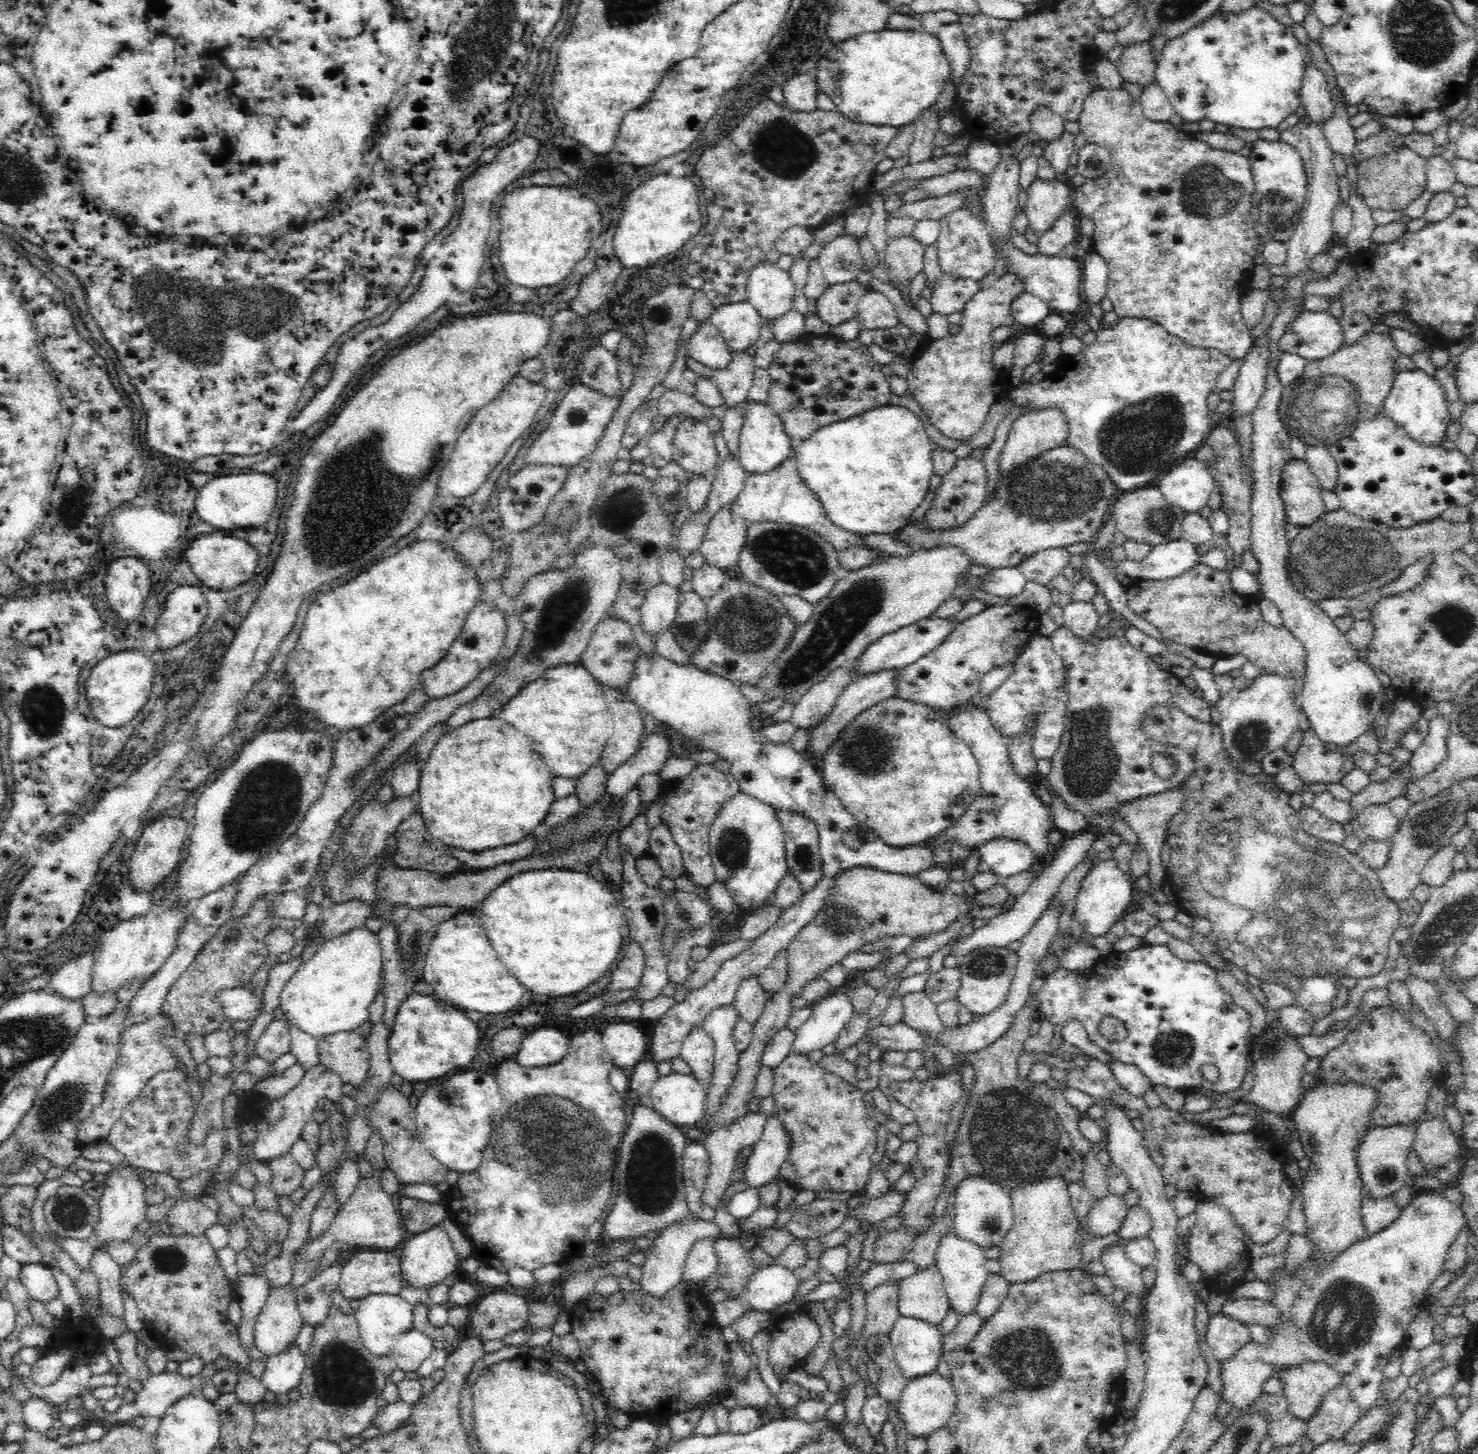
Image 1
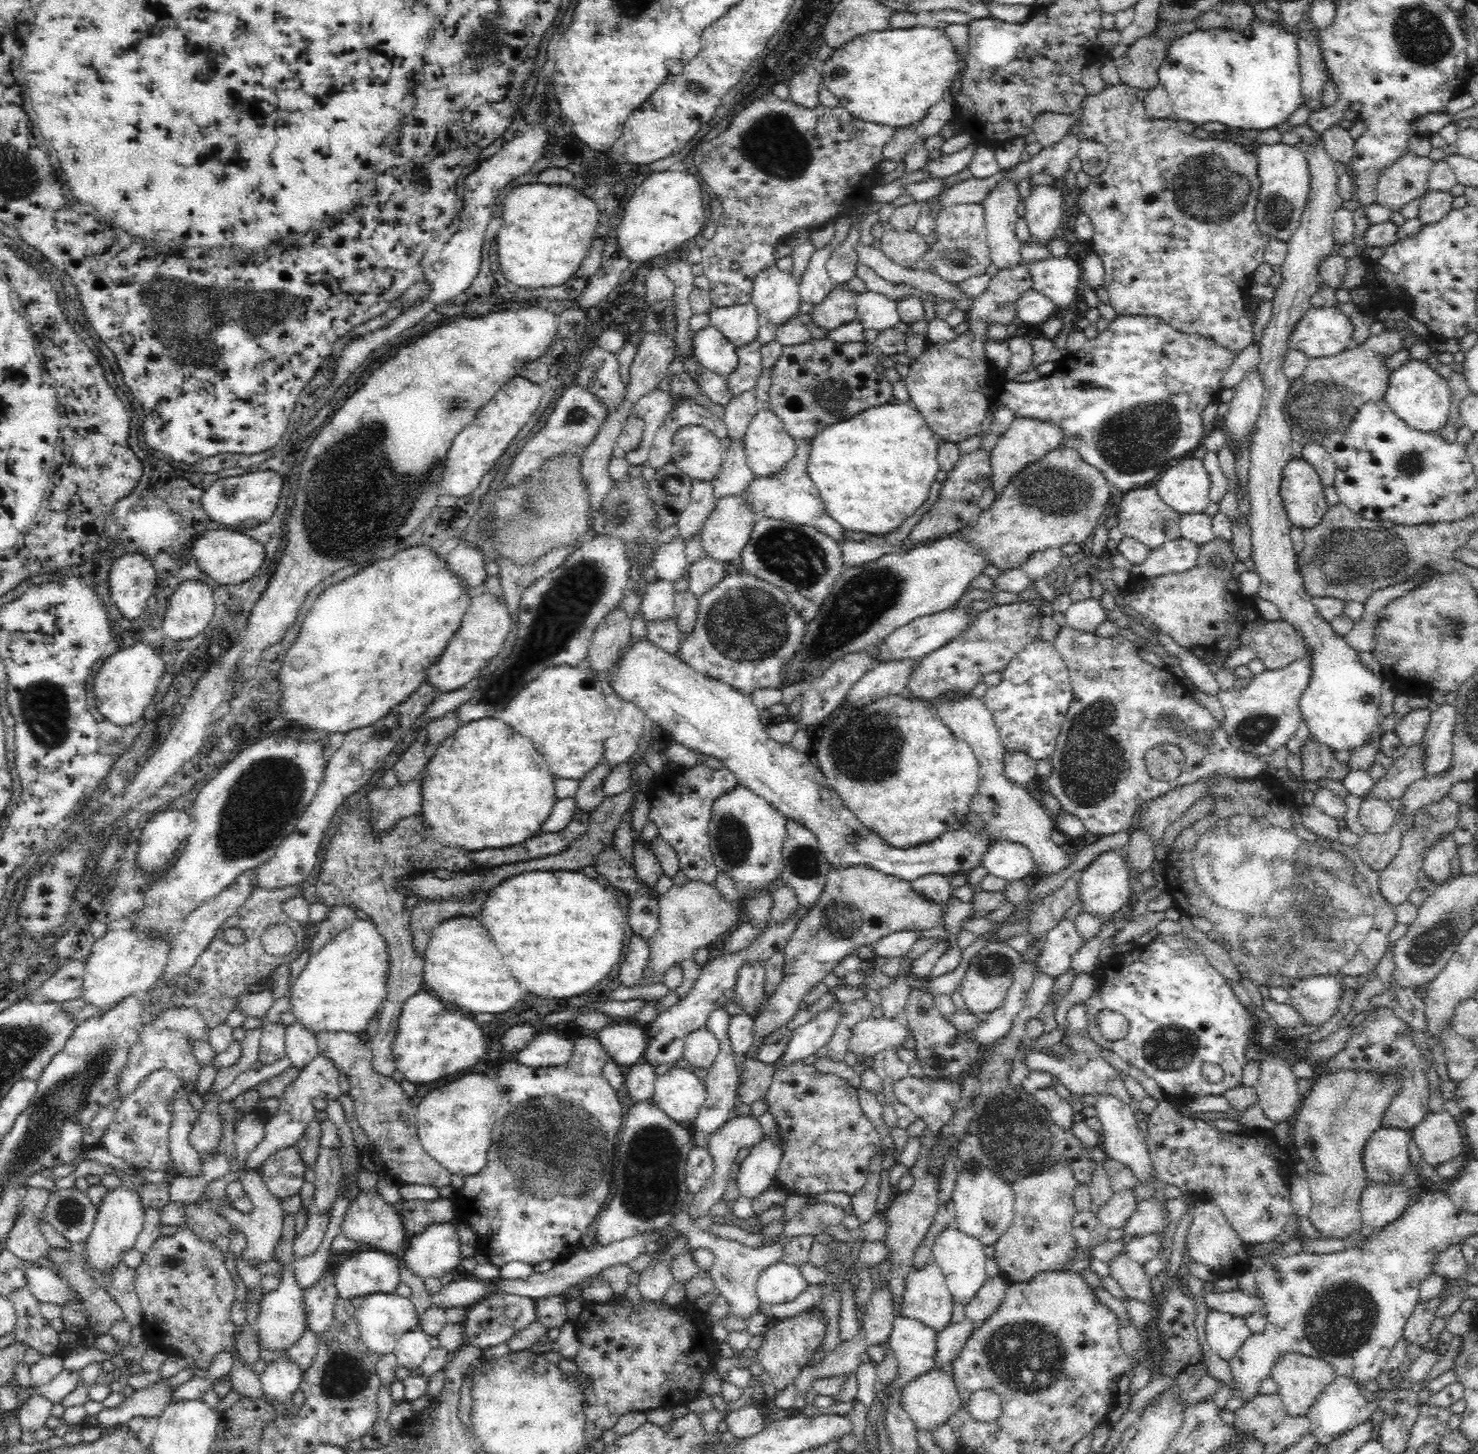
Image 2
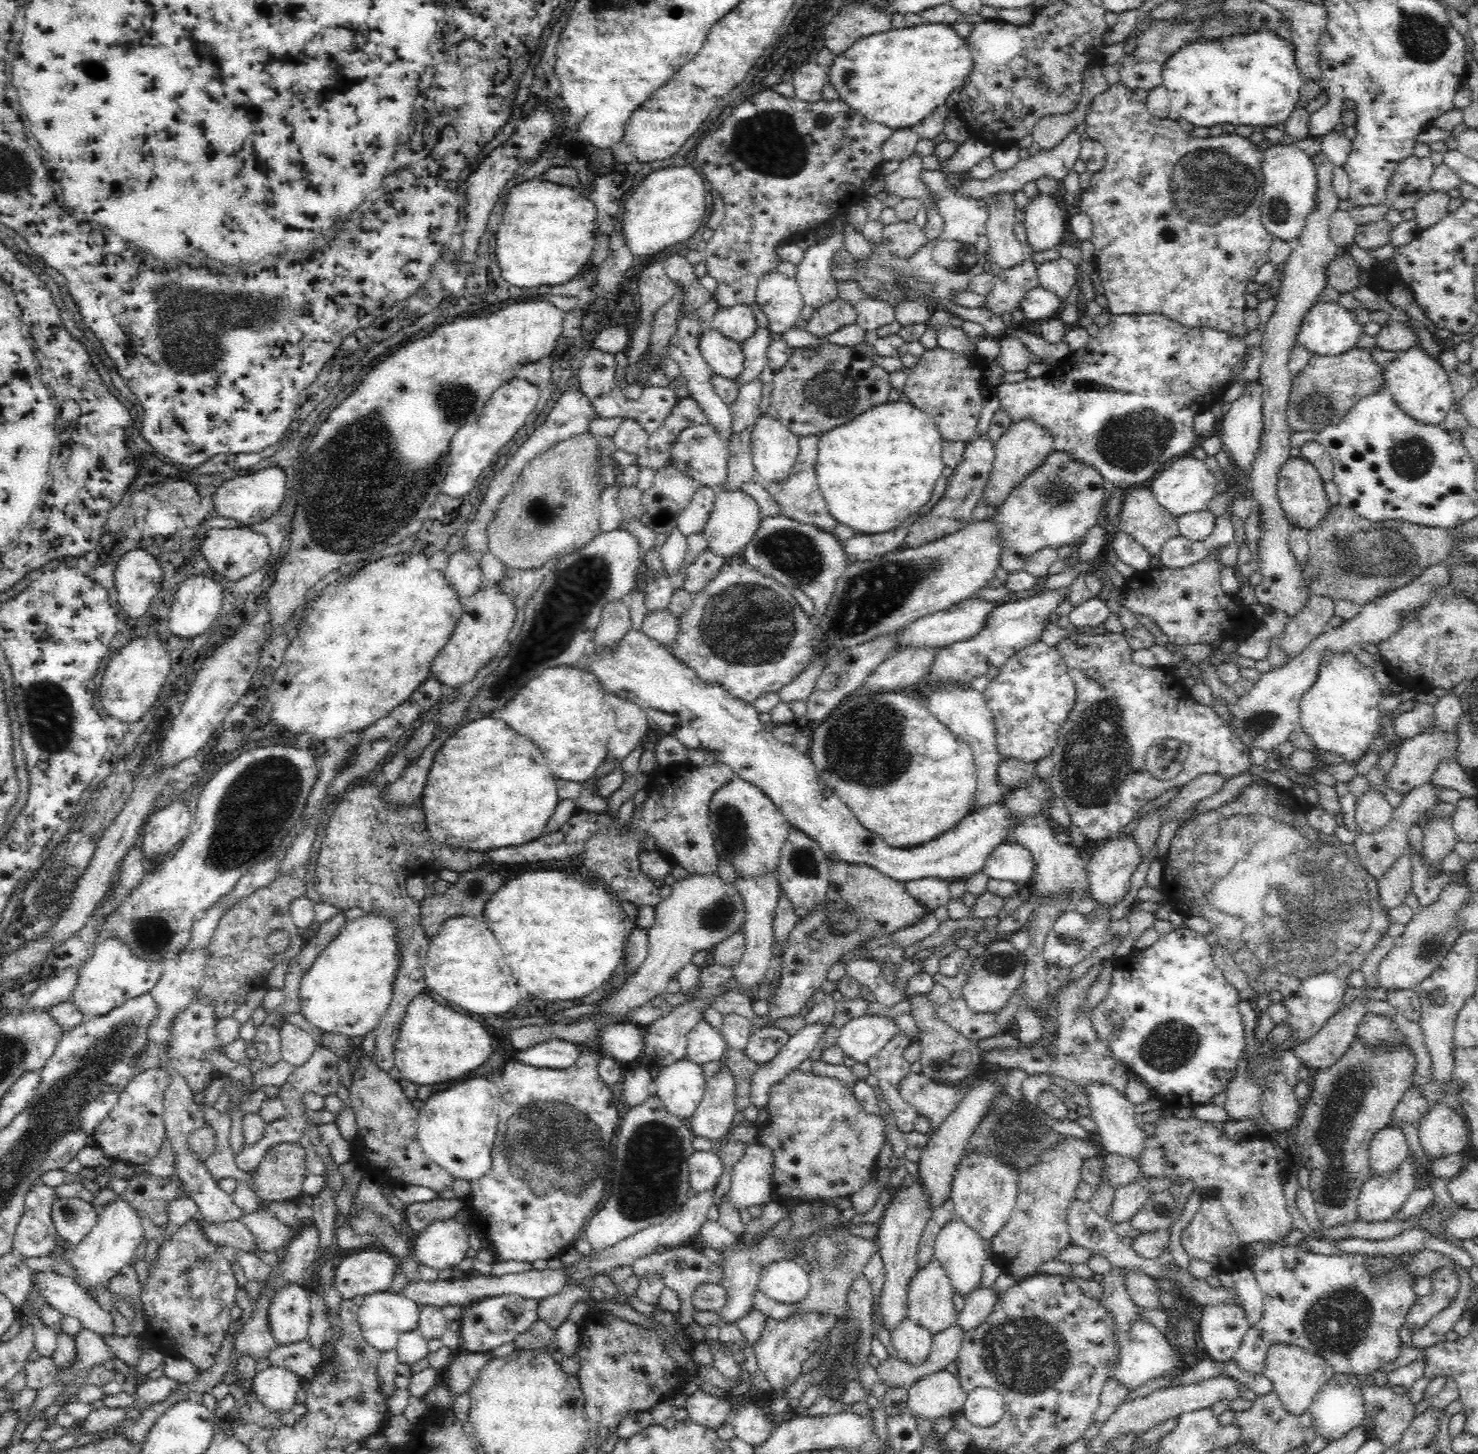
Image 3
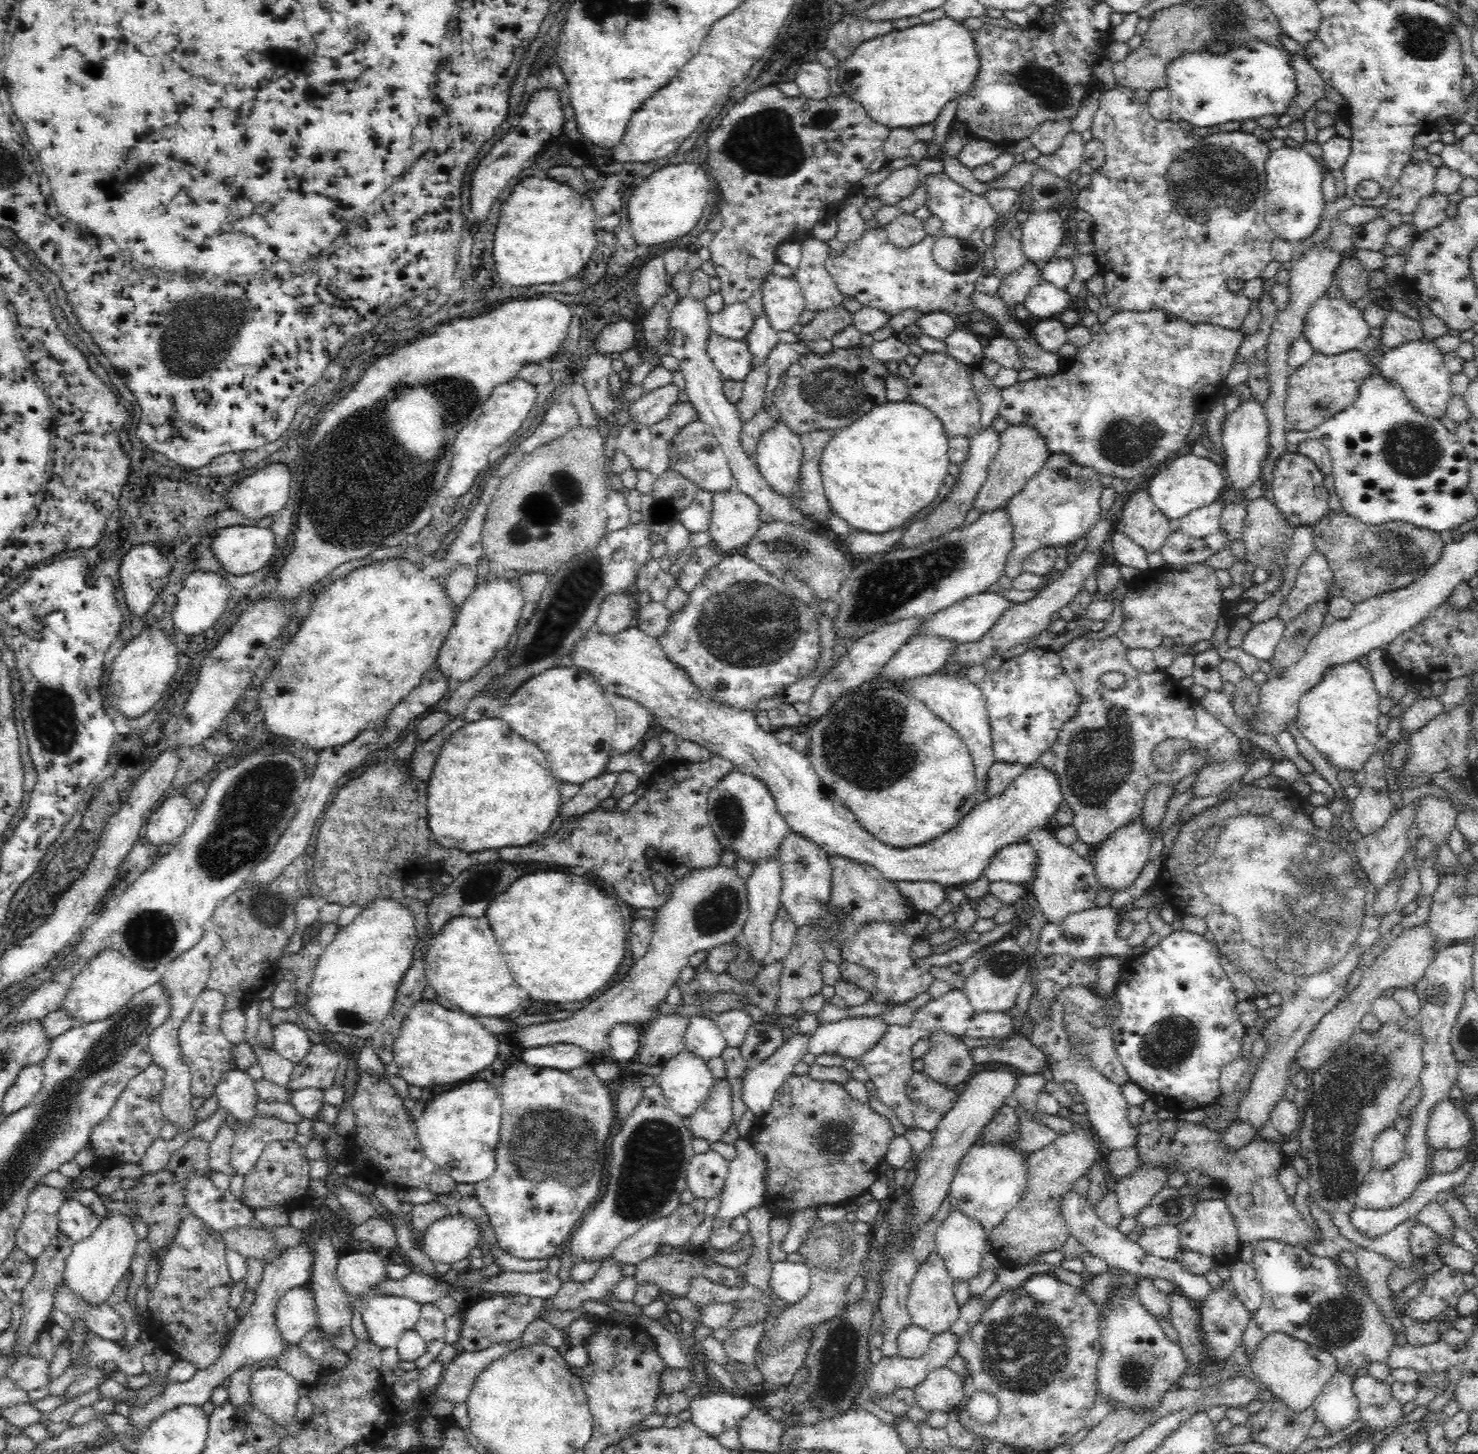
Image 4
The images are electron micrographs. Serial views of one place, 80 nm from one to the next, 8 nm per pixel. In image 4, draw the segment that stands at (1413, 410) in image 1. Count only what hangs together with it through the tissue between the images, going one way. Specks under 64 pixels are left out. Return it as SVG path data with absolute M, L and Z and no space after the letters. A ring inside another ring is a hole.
M1422 337L1390 348L1381 356L1378 365L1384 377L1399 382L1404 387L1404 393L1411 399L1412 405L1422 409L1428 416L1444 416L1448 402L1454 396L1451 387L1453 372L1448 369L1444 362L1444 354L1434 344L1433 339L1424 340Z

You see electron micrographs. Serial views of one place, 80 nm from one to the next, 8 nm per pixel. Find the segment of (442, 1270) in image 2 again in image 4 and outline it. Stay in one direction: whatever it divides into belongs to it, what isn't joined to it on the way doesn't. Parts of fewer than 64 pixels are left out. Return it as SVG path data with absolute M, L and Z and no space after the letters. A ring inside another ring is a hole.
M466 1213L448 1215L428 1226L423 1233L425 1254L430 1260L448 1264L467 1258L481 1244L480 1224Z

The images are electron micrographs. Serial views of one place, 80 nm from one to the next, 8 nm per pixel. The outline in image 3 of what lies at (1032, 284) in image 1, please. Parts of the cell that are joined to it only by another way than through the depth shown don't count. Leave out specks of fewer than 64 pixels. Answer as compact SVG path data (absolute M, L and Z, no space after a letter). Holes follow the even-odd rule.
M1058 256L1056 260L1038 265L1038 282L1062 300L1066 300L1074 284L1078 284L1080 271L1070 260Z

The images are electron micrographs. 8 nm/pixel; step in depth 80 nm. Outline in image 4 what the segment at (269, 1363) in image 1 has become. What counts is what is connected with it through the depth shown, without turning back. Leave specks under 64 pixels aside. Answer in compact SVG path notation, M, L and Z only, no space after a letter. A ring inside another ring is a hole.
M280 1367L256 1369L249 1384L250 1401L274 1424L288 1426L296 1420L299 1387Z

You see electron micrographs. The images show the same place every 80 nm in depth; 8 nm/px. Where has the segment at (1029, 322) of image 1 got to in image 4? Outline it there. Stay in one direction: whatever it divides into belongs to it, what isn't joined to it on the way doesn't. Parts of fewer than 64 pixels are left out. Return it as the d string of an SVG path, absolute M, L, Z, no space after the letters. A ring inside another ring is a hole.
M1041 280L1030 289L1022 303L1030 314L1043 319L1052 319L1066 311L1072 300L1066 287L1056 287L1048 281Z

